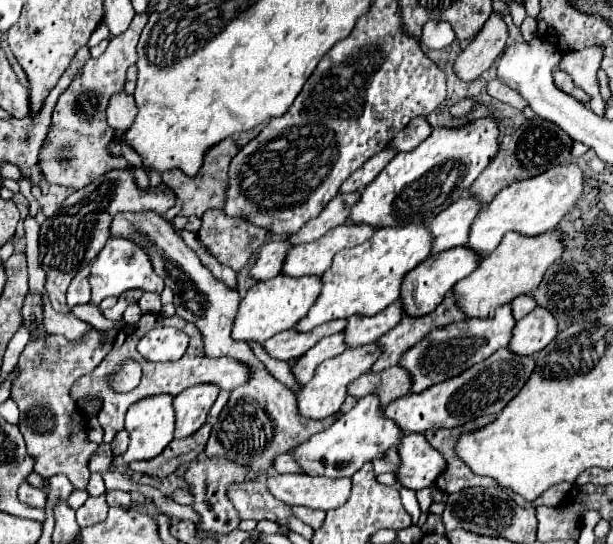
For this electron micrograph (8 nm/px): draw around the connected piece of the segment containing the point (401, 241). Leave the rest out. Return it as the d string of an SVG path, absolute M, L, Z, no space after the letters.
M407 225L407 227L389 227L389 231L377 231L363 245L339 251L333 257L331 267L321 275L323 287L321 287L321 293L319 293L315 305L295 325L295 331L307 333L313 327L323 325L323 323L333 321L333 319L349 319L351 315L377 315L379 311L383 311L385 307L389 307L401 295L403 277L429 255L429 241L431 241L431 235L429 235L429 231L427 231L425 225Z

